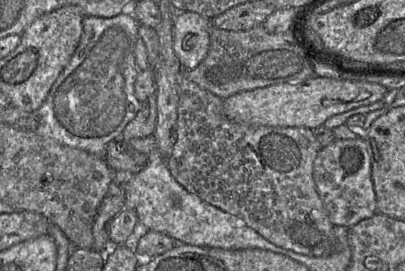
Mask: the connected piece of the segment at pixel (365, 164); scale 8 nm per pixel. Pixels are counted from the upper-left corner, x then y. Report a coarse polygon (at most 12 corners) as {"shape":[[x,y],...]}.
{"shape":[[335,139],[313,179],[333,225],[377,213],[369,143]]}

